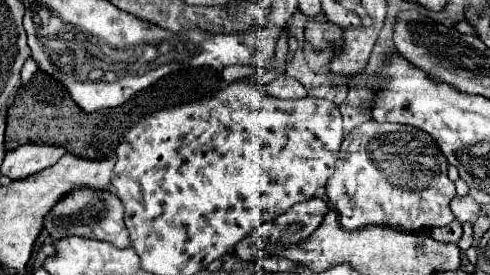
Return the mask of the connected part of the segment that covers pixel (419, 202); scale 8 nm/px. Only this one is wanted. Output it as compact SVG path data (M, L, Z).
M368 119L350 135L345 136L334 175L326 181L326 195L338 211L340 225L344 225L344 229L362 229L368 225L388 225L402 231L434 229L454 221L450 201L456 191L454 183L446 175L446 169L448 161L428 133L408 125L376 123L374 119Z

